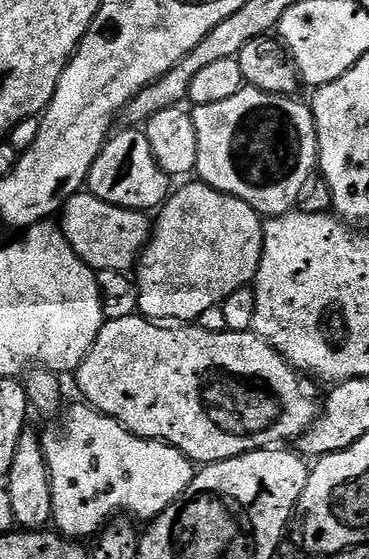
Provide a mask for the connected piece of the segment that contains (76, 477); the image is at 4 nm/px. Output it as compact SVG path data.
M69 405L59 421L52 424L57 426L40 434L52 485L52 522L59 533L73 540L91 539L99 535L108 525L110 516L117 512L123 512L136 520L151 520L157 518L171 502L178 500L182 492L186 492L194 473L191 458L186 457L178 448L169 446L167 442L139 438L137 434L130 433L125 426L118 424L110 416L100 414L92 406L79 405Z

